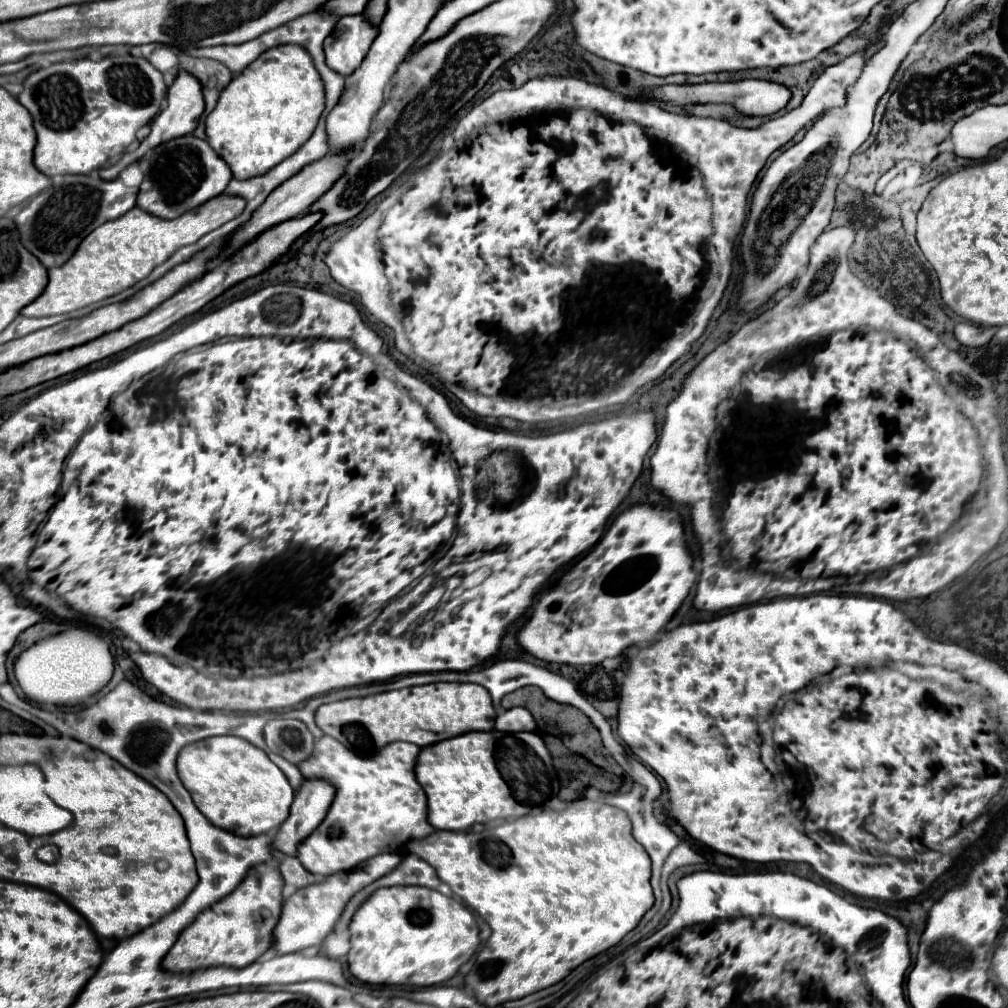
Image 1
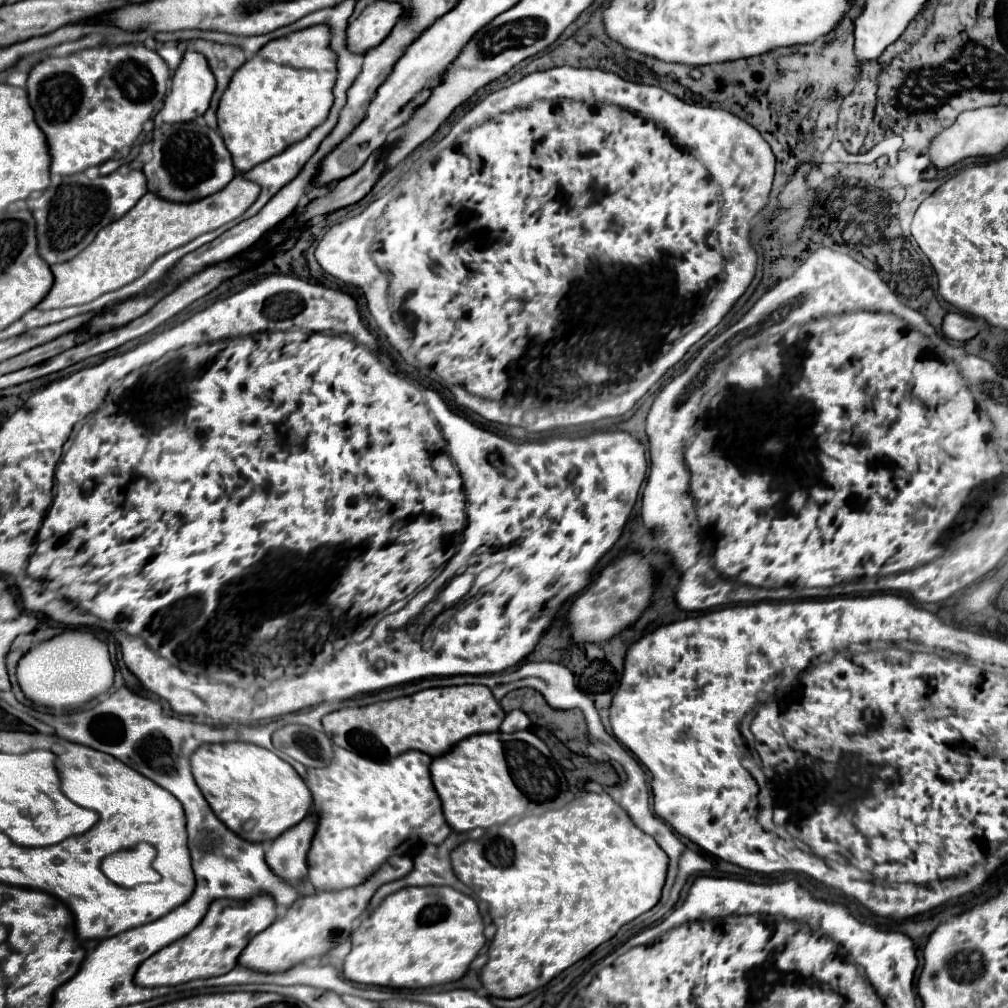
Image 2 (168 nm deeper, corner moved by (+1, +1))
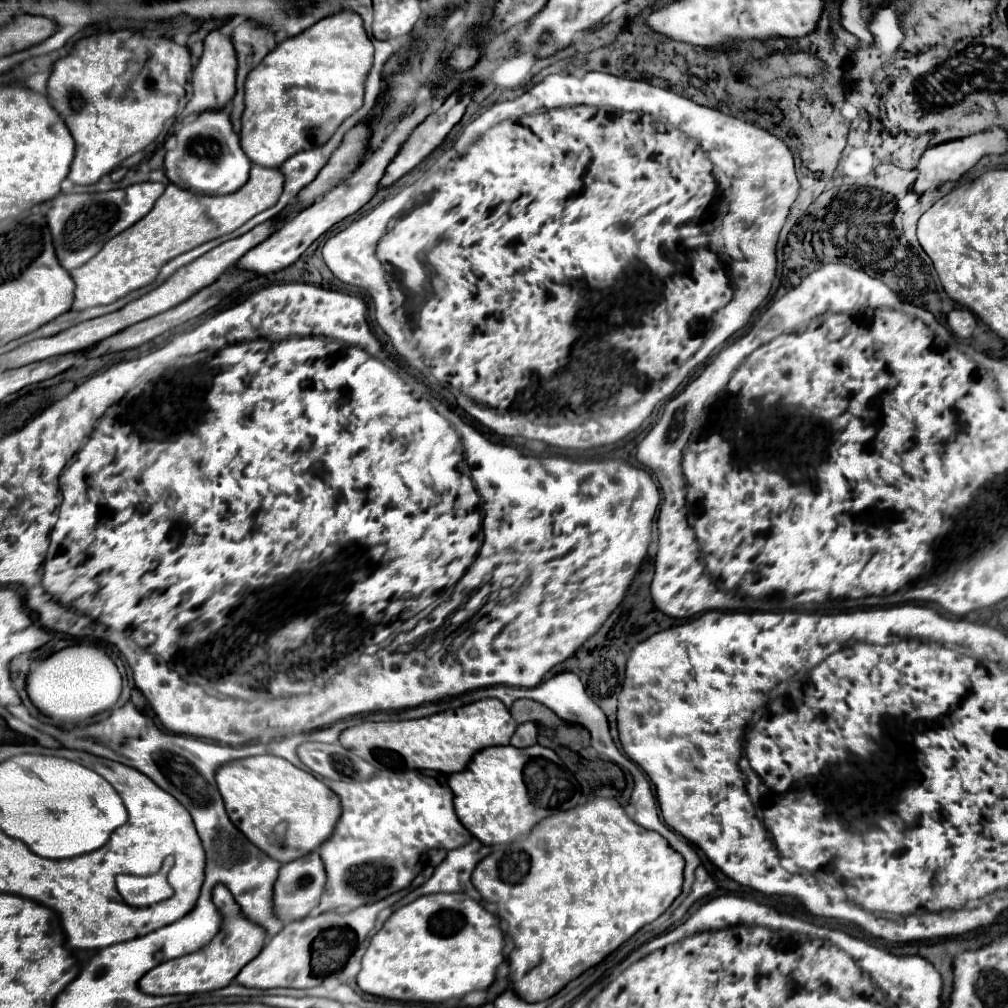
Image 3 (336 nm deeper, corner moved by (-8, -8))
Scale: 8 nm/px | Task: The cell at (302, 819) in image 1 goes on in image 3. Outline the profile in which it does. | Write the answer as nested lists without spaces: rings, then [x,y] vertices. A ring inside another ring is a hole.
[[[312,851],[304,857],[298,857],[290,863],[284,863],[278,871],[278,881],[274,885],[276,915],[284,921],[302,919],[302,917],[310,915],[310,911],[320,903],[320,897],[324,893],[324,883],[326,883],[326,873],[324,873],[324,865],[322,865],[318,851]]]

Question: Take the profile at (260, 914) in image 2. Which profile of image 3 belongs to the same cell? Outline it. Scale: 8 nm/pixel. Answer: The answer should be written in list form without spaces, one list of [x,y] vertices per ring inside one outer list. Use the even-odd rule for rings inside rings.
[[[216,885],[214,889],[214,903],[218,905],[218,911],[222,915],[222,929],[218,935],[200,951],[184,955],[180,959],[172,959],[166,963],[160,963],[156,969],[148,971],[140,979],[140,991],[146,995],[176,995],[176,993],[204,993],[222,989],[232,983],[232,979],[240,973],[240,969],[252,961],[264,947],[266,933],[262,925],[256,925],[256,921],[250,921],[230,895],[230,891],[224,885]]]

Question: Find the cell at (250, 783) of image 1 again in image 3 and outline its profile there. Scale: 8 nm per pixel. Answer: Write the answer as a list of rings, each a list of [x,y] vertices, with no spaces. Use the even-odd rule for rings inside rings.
[[[256,755],[234,759],[218,767],[216,785],[224,799],[230,821],[268,857],[288,863],[320,847],[332,835],[340,817],[338,797],[312,773],[294,767],[282,757]],[[284,823],[282,845],[276,843],[274,829]]]

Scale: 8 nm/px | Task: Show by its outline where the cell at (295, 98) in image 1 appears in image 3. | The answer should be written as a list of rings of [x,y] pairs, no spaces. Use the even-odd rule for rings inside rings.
[[[342,11],[328,19],[318,21],[310,29],[302,31],[296,37],[290,37],[276,45],[264,61],[252,69],[246,77],[246,95],[244,95],[244,113],[240,129],[240,145],[248,159],[260,167],[280,167],[288,157],[324,145],[340,123],[362,107],[364,97],[364,77],[372,67],[372,41],[368,39],[362,19],[354,13]]]

